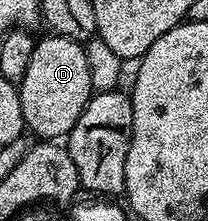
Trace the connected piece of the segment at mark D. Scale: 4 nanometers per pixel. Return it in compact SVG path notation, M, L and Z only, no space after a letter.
M56 35L40 38L35 51L31 51L31 63L27 66L27 75L23 75L19 88L26 130L30 134L34 133L37 139L68 138L95 92L84 44Z

